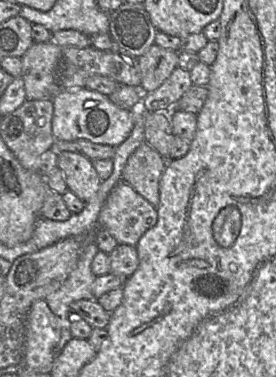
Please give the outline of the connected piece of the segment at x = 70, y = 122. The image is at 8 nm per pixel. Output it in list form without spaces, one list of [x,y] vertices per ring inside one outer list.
[[[86,87],[74,90],[61,90],[53,99],[52,134],[55,140],[77,141],[85,139],[93,143],[117,147],[127,139],[134,127],[133,110],[116,106],[107,95]]]

